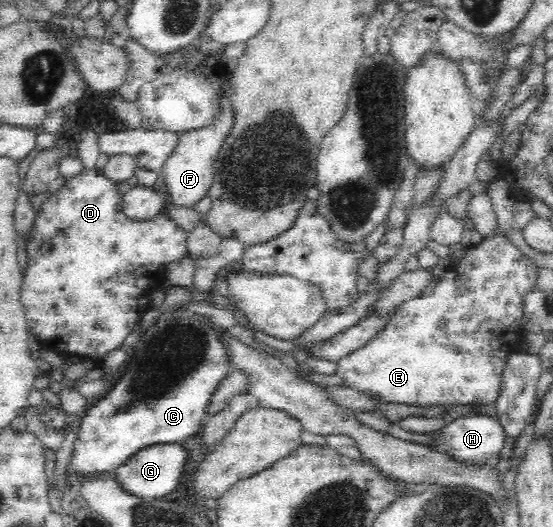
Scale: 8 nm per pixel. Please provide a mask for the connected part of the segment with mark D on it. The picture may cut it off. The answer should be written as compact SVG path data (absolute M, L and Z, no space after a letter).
M98 168L82 170L78 175L66 180L55 193L50 193L44 199L44 202L35 210L35 217L28 227L26 237L24 237L26 241L26 262L24 264L26 266L22 268L21 272L20 296L27 320L27 333L38 342L42 351L56 353L60 357L78 357L102 363L108 358L110 352L114 352L122 346L128 334L134 332L140 317L159 302L161 292L165 288L164 282L167 282L166 266L190 257L187 249L187 236L188 233L174 222L167 211L158 213L151 219L140 221L128 218L128 215L124 214L122 210L121 195L116 191L112 179L100 172Z

